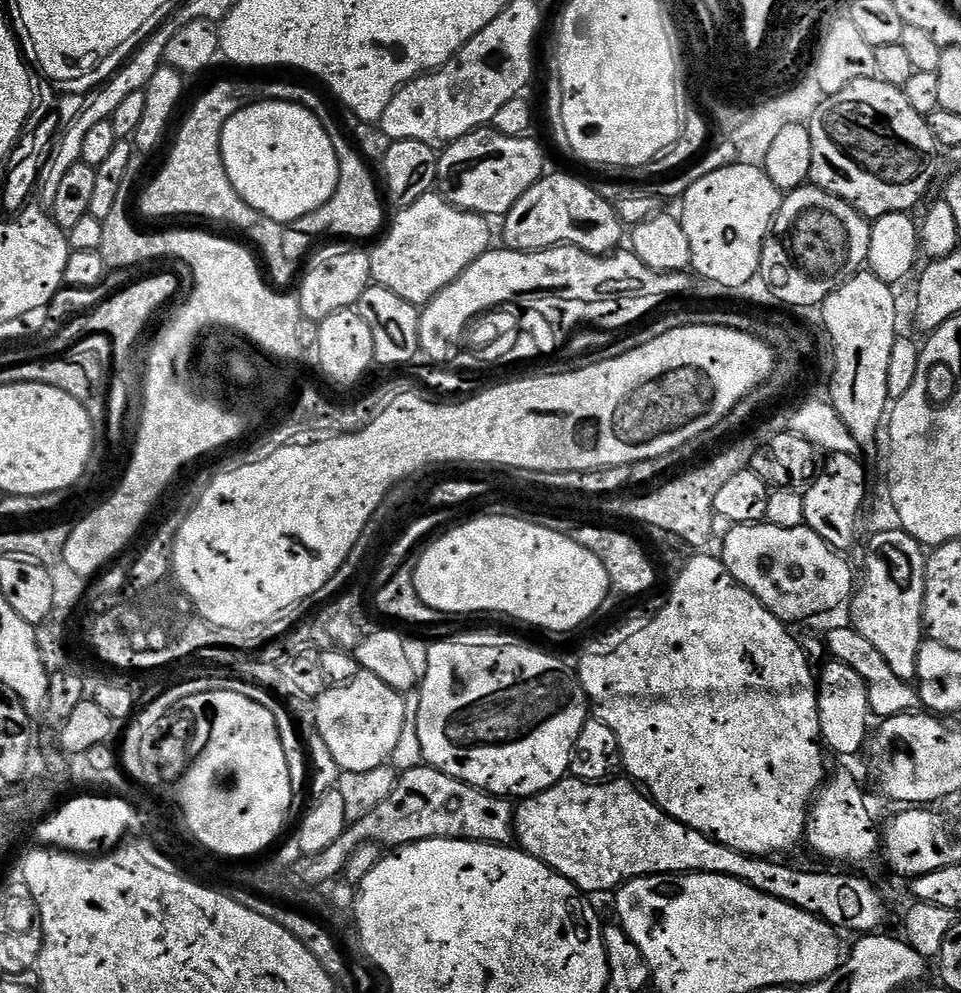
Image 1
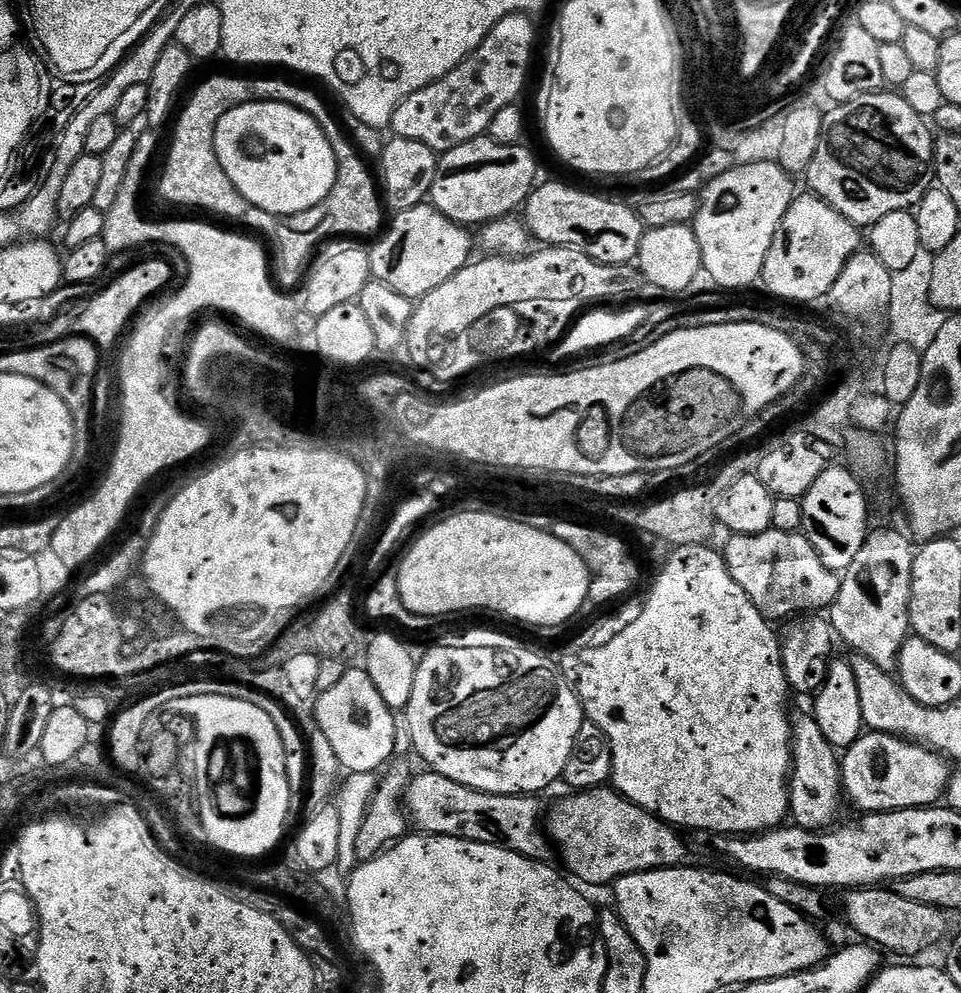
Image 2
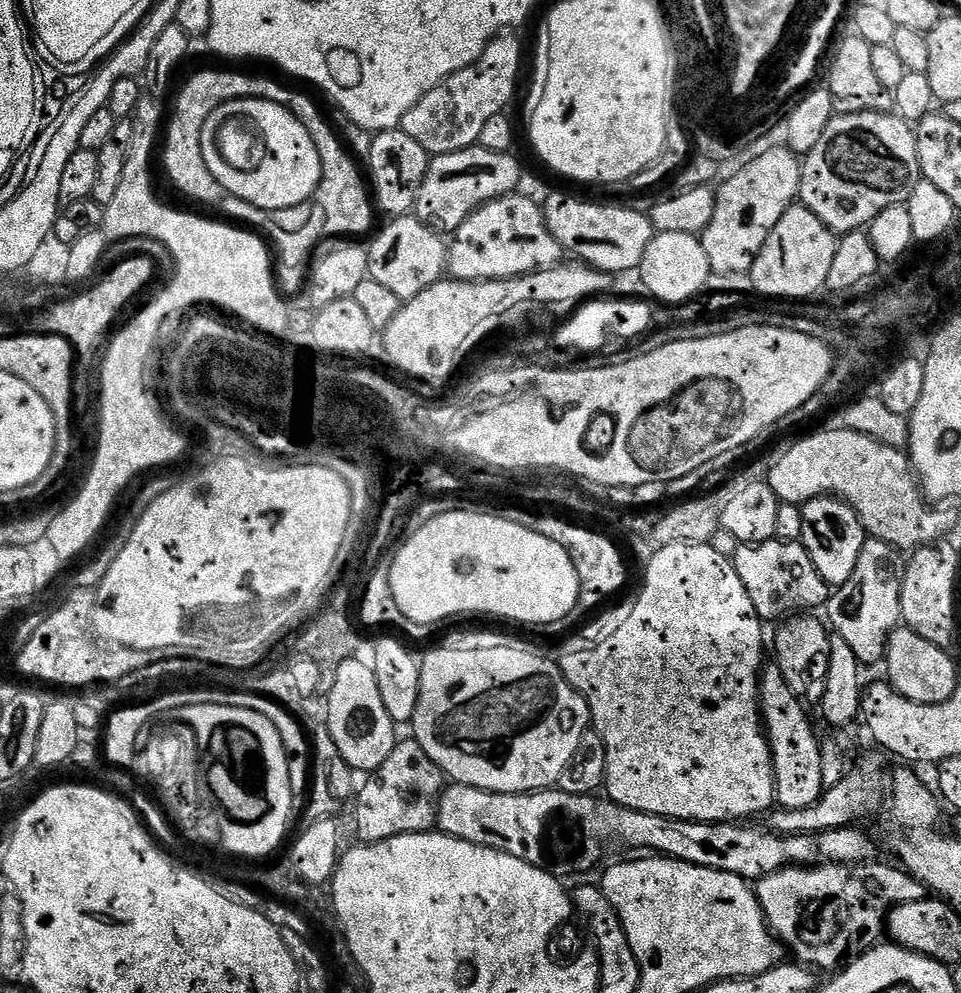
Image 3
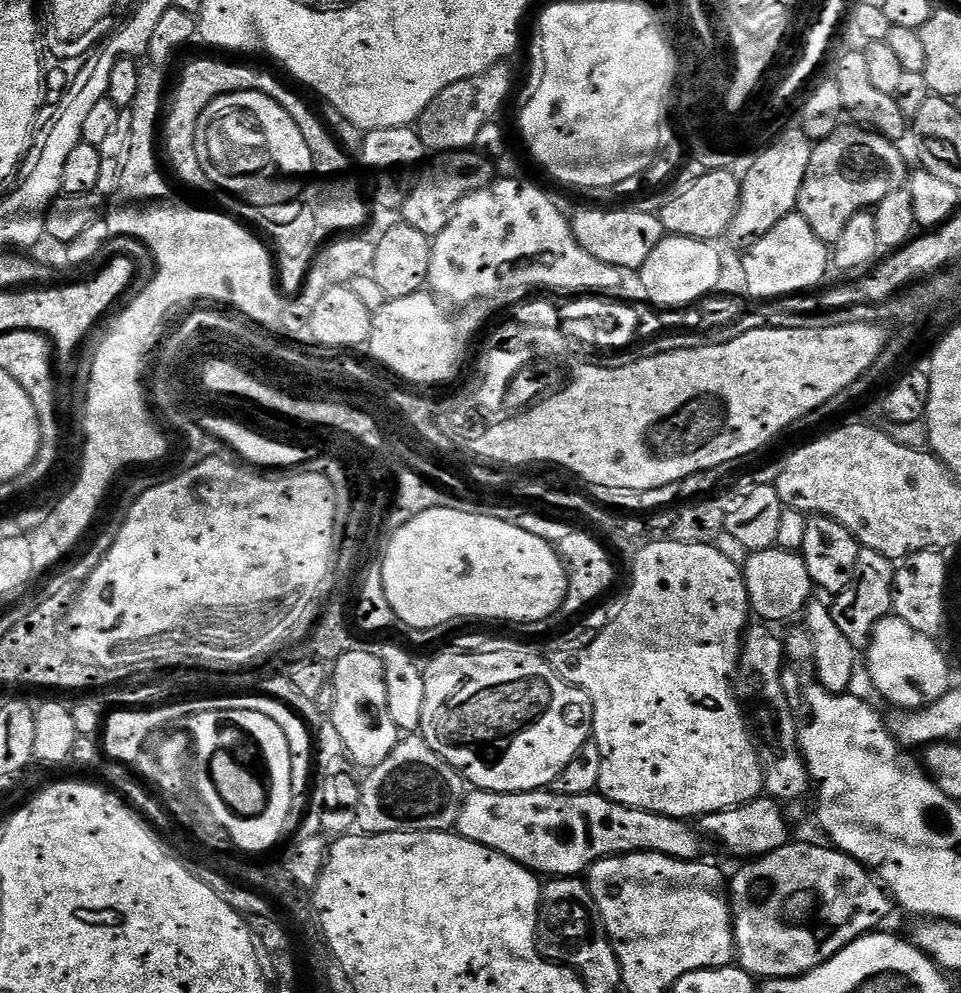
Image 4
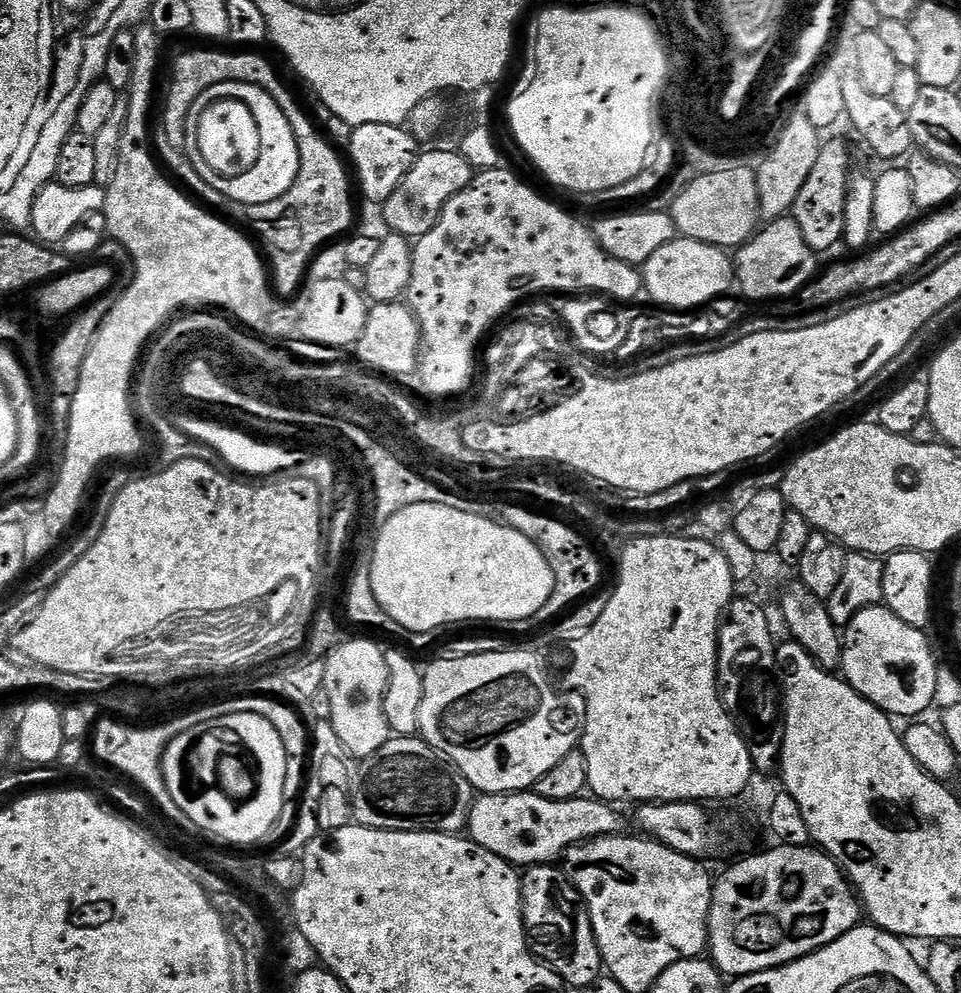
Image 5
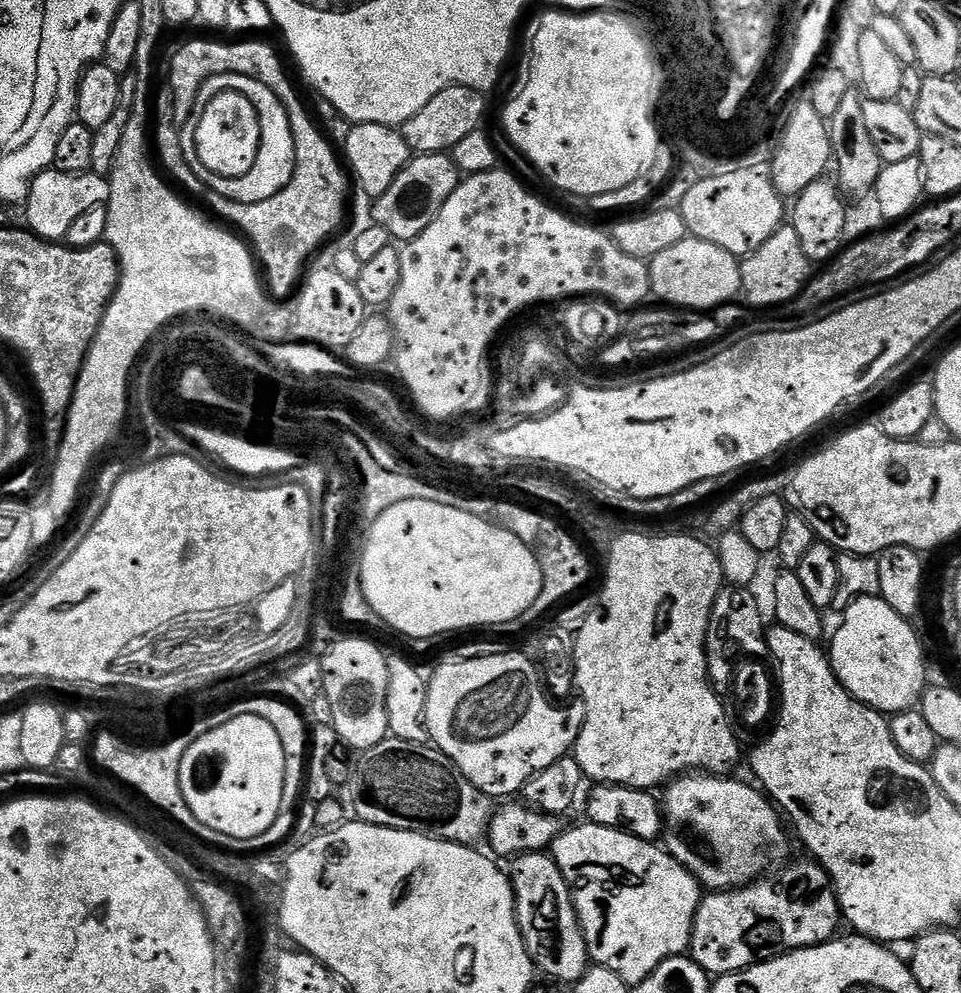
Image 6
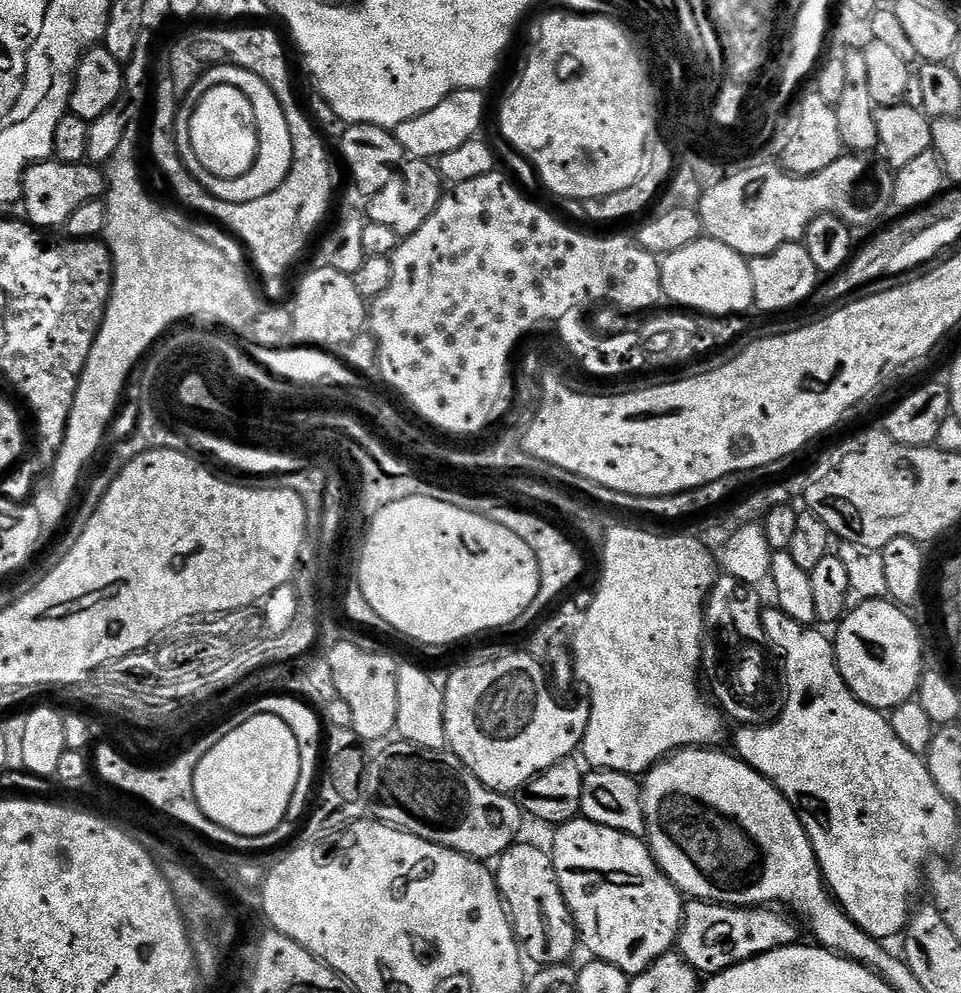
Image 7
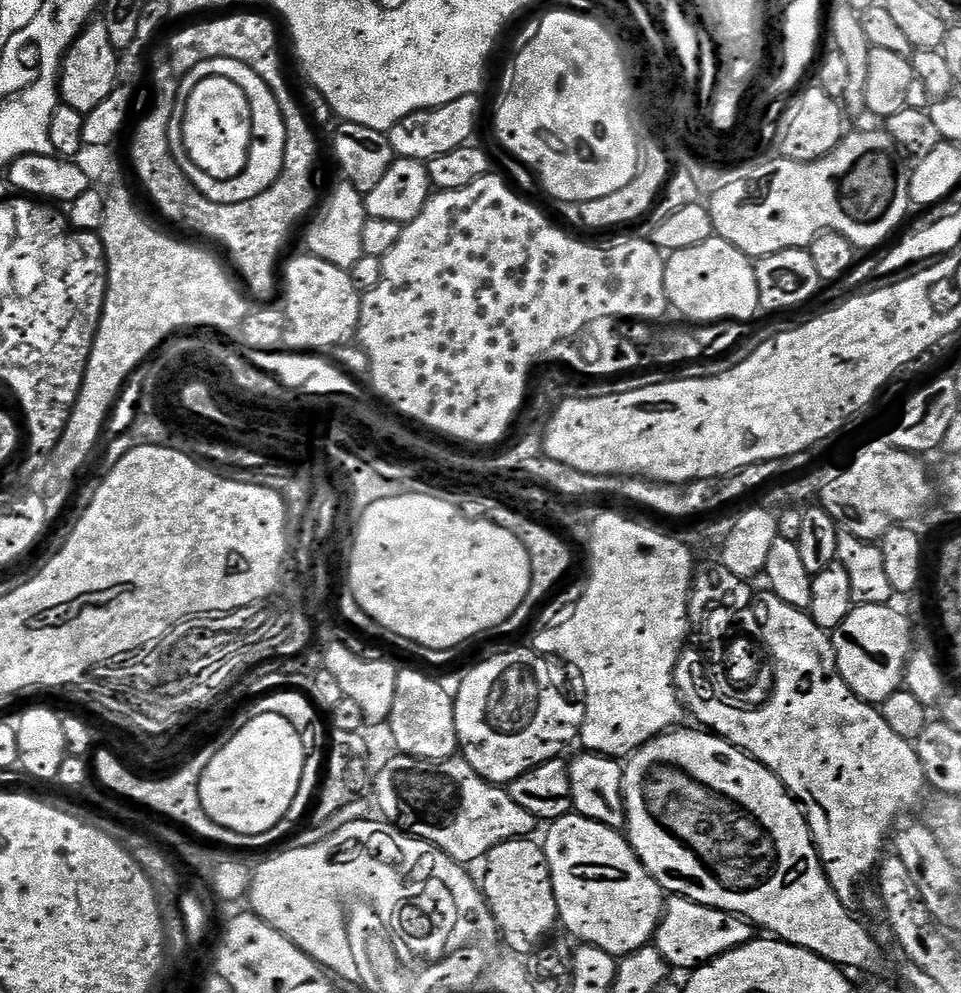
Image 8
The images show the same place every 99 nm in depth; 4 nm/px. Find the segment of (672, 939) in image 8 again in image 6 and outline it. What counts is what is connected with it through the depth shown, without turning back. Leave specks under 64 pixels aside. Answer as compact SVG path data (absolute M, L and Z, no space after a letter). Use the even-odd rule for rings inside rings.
M807 859L797 864L789 863L745 888L716 890L701 899L692 927L690 956L702 971L717 977L727 976L729 972L741 972L762 960L783 956L789 950L826 944L837 935L836 927L842 924L842 913L840 903L836 900L836 890L828 879L828 871L815 859Z

